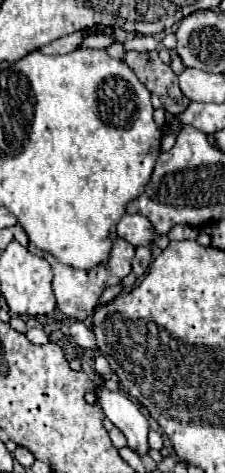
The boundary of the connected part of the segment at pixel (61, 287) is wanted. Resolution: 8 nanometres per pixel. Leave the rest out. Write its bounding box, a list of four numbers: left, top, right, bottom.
[44,239,134,321]

